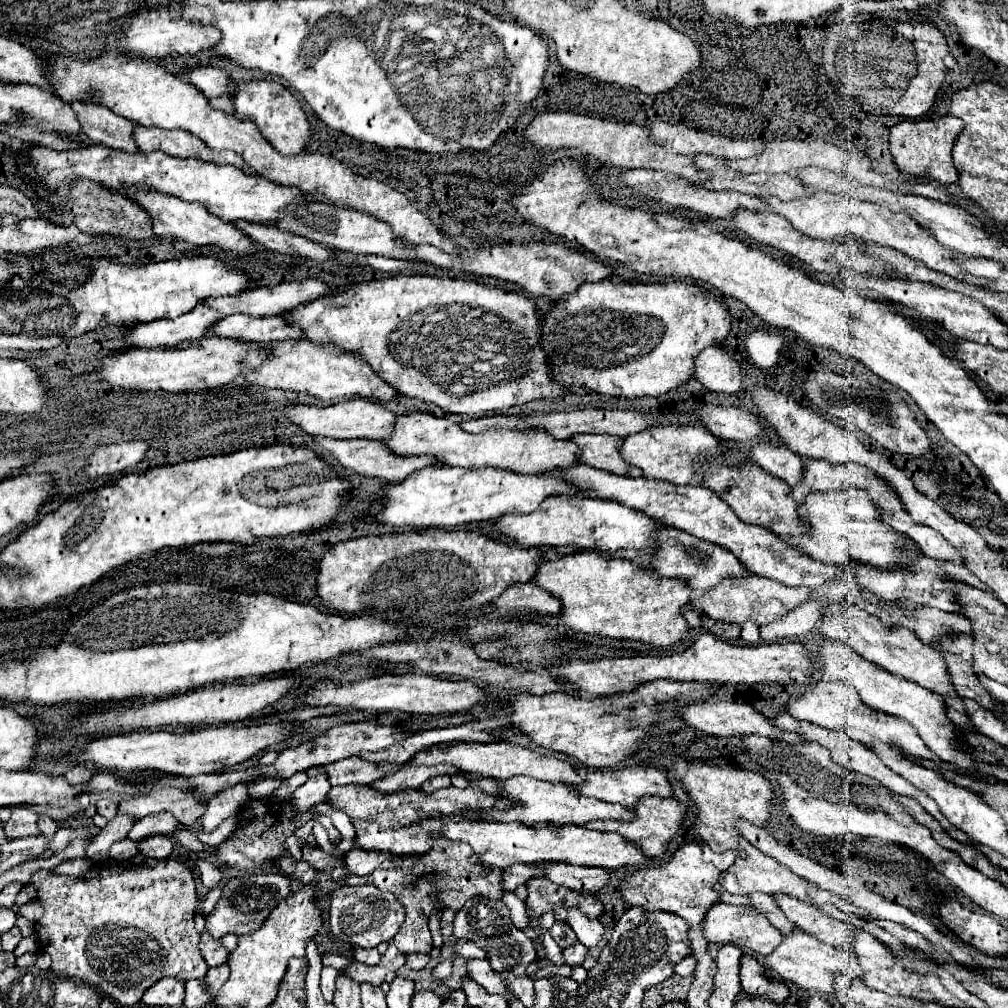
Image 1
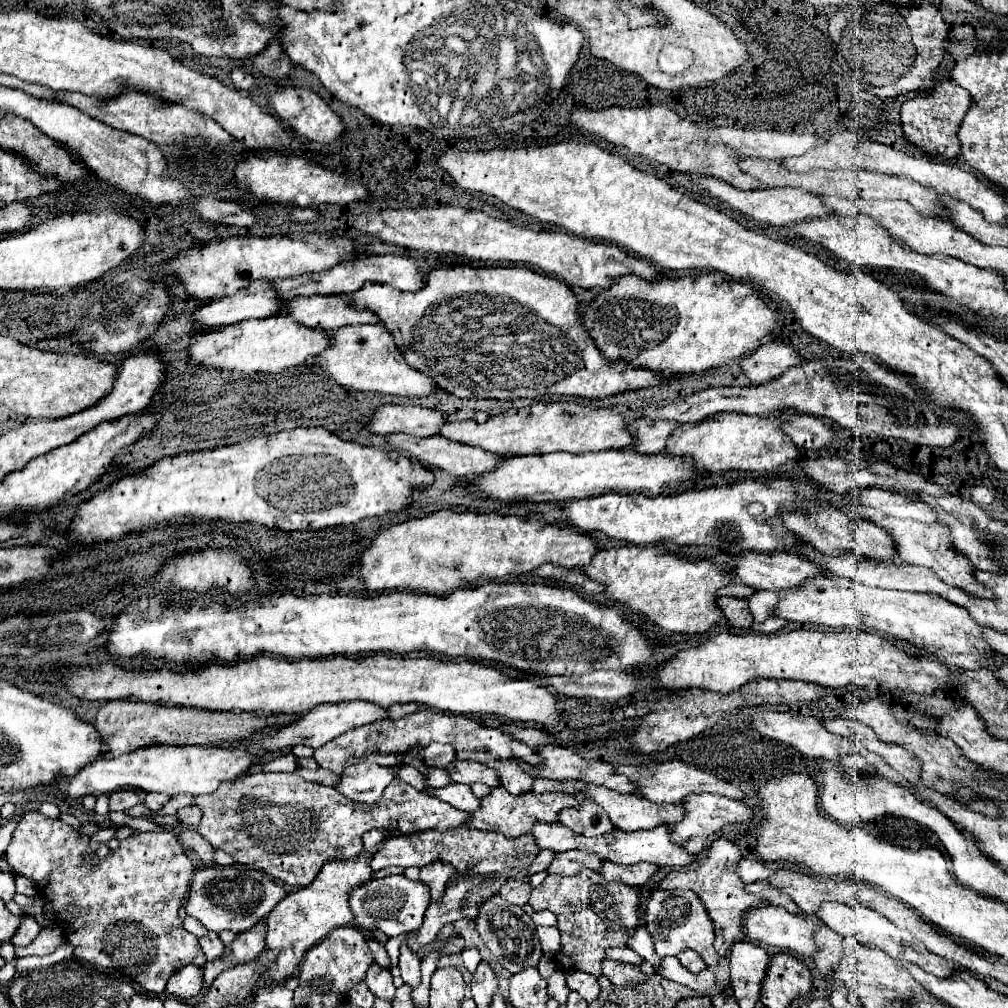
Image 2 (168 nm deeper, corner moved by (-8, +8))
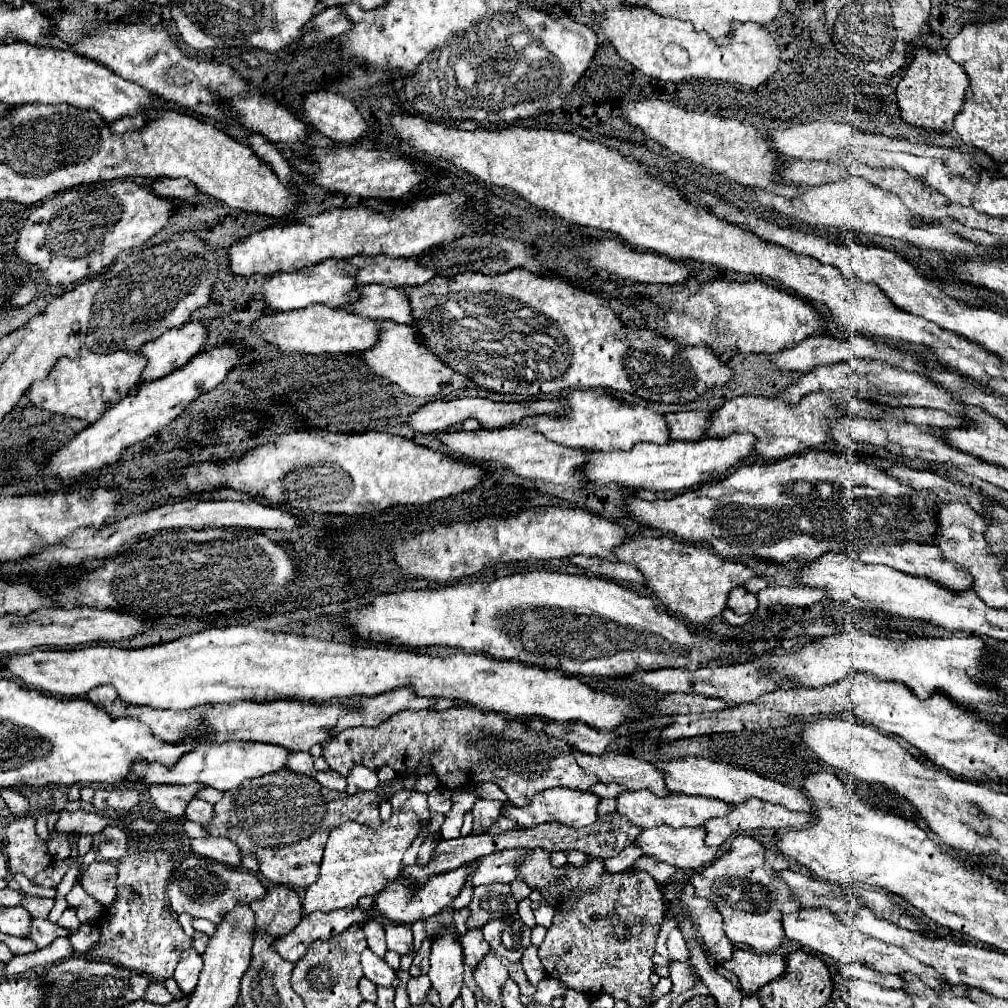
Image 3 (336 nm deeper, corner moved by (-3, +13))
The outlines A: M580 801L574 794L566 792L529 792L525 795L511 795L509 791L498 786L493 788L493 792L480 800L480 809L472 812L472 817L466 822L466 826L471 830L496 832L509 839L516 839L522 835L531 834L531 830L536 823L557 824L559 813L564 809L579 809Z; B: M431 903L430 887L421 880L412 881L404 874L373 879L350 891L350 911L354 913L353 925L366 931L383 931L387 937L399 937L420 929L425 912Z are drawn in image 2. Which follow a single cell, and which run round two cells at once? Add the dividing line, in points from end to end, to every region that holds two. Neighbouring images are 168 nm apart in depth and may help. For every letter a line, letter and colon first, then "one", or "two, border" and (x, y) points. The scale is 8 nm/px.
A: one
B: one

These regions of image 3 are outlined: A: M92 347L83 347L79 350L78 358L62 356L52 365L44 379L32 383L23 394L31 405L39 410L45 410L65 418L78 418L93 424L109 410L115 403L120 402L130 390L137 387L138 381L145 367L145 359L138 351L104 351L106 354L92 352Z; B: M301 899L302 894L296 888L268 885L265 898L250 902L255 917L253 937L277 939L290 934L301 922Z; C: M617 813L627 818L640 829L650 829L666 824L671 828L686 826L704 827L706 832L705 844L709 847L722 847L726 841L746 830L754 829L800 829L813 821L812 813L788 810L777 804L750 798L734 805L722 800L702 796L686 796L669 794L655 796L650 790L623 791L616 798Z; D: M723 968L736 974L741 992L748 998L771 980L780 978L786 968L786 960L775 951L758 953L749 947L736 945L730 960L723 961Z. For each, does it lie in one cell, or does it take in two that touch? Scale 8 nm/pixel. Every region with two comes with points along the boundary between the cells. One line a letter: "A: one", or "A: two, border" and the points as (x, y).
A: one
B: one
C: two, border (731, 805), (727, 812), (720, 816), (711, 817), (703, 826)
D: one

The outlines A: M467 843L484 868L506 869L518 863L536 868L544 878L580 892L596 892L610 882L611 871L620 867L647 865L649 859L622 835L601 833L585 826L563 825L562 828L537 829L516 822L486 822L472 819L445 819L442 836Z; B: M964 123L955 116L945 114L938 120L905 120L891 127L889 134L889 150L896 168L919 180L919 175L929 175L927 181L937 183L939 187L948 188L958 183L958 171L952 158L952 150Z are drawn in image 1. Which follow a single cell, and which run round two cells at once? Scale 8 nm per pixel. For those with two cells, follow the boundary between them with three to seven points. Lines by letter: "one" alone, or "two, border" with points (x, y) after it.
A: two, border (528, 864), (533, 861), (560, 861), (584, 866), (601, 866), (610, 871)
B: one

